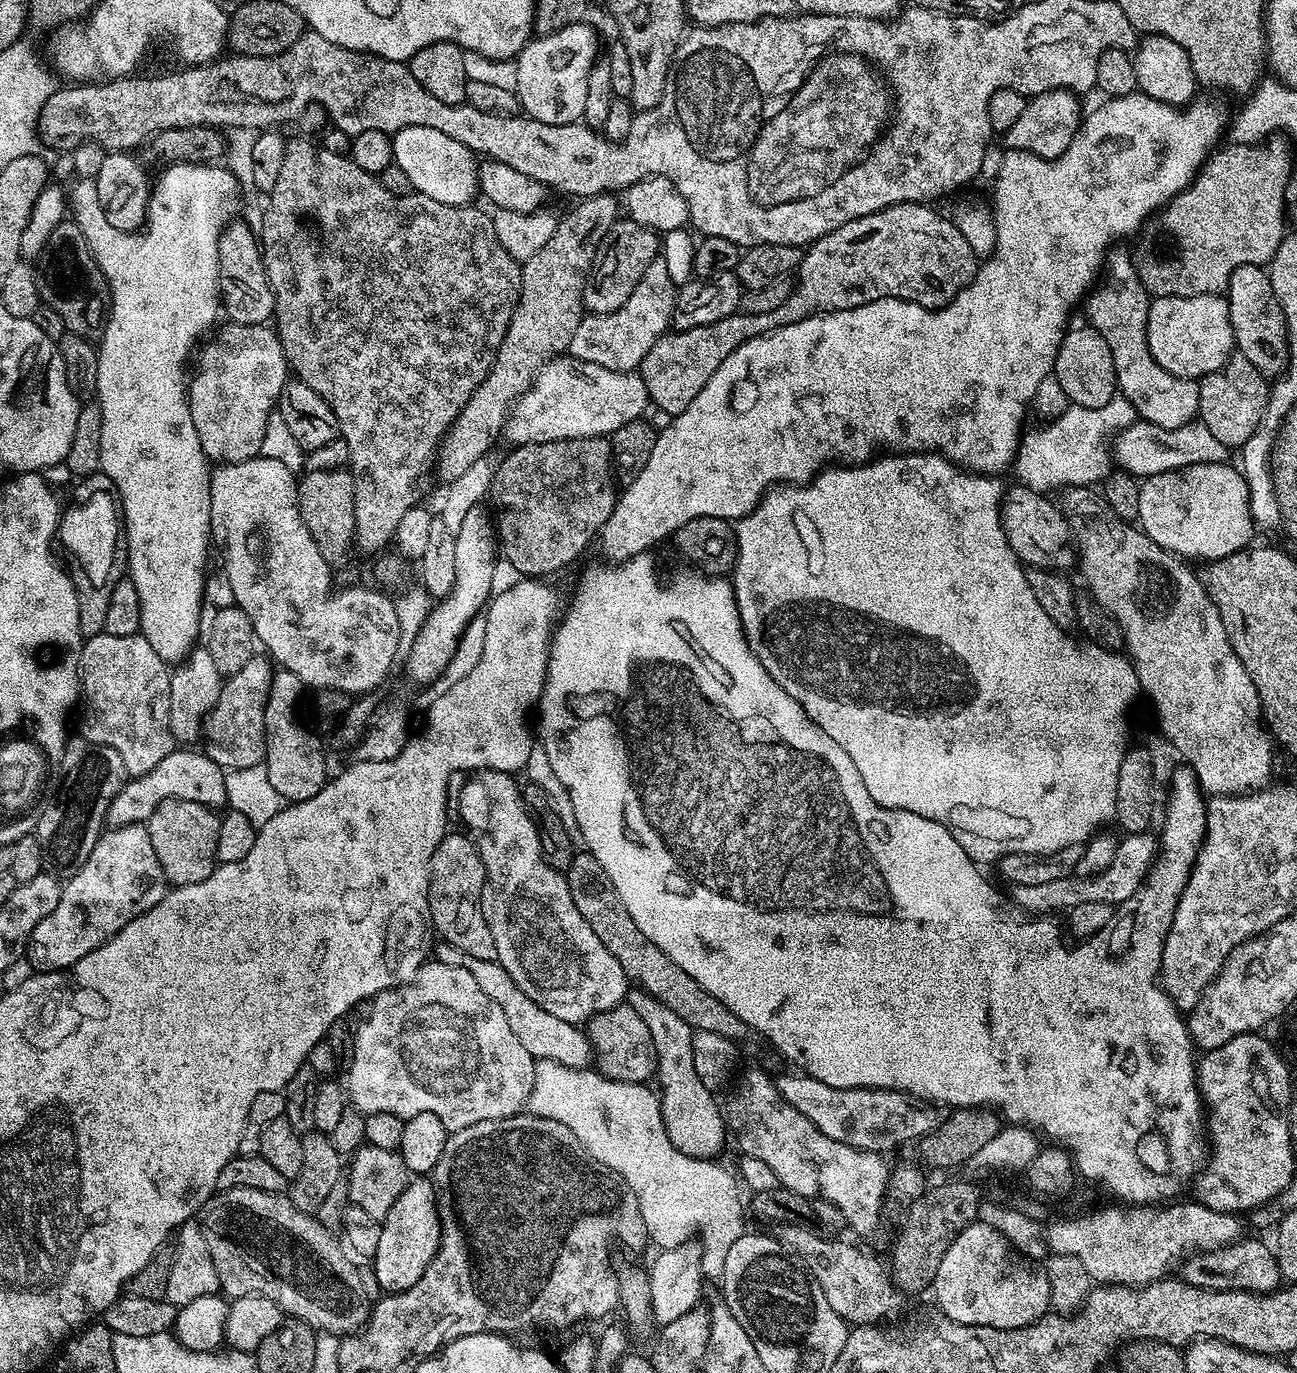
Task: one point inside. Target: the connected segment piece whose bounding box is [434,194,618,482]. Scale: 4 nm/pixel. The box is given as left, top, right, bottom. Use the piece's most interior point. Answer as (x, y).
(552, 284)

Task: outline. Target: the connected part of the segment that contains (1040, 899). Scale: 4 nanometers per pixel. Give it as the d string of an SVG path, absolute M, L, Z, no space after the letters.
M1151 831L1133 832L1119 841L1113 864L1104 872L1094 877L1078 877L1076 875L1060 878L1057 881L1045 882L1037 886L1014 886L1013 903L1029 915L1051 915L1056 911L1071 911L1074 906L1089 902L1106 902L1110 906L1119 906L1143 887L1145 880L1156 863L1158 840Z

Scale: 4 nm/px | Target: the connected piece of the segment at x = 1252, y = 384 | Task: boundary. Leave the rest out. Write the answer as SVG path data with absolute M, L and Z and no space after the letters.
M1233 354L1222 367L1203 377L1199 386L1198 419L1214 433L1218 442L1222 442L1230 450L1239 449L1262 422L1268 405L1269 381L1251 362L1246 362L1244 356Z

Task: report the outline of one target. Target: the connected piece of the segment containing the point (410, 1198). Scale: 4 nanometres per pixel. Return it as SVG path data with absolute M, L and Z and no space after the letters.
M428 1178L409 1179L406 1190L398 1194L398 1202L390 1206L390 1214L382 1222L382 1238L378 1238L378 1250L371 1257L376 1272L376 1288L385 1293L404 1292L430 1266L440 1245L440 1215L436 1209L436 1189Z

